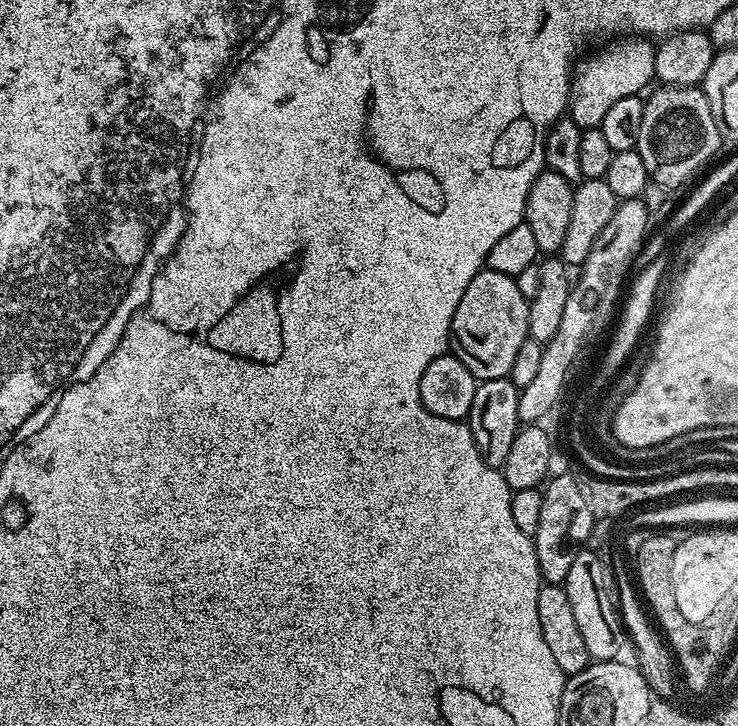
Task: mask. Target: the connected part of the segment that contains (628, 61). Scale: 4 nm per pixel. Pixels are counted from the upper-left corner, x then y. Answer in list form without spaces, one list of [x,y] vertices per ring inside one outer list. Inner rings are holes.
[[[632,38],[601,48],[604,49],[594,53],[593,56],[585,55],[575,65],[572,73],[572,90],[568,99],[567,113],[582,130],[599,127],[610,106],[614,106],[614,102],[622,102],[622,98],[639,95],[642,89],[655,79],[656,54],[651,41]]]

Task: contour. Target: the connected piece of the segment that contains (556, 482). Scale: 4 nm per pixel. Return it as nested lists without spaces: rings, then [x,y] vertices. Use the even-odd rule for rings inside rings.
[[[556,476],[543,485],[542,510],[538,514],[538,530],[534,537],[538,566],[544,584],[563,585],[574,558],[585,547],[592,532],[594,517],[580,489],[579,479],[572,476]]]

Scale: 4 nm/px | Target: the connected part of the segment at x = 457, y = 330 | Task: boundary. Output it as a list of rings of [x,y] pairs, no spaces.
[[[485,267],[470,280],[470,285],[462,294],[458,307],[454,312],[454,321],[451,323],[452,339],[450,348],[466,366],[476,380],[493,380],[494,378],[506,378],[514,364],[514,358],[518,355],[522,344],[528,339],[529,308],[528,301],[520,293],[515,277],[502,272],[492,271]]]

